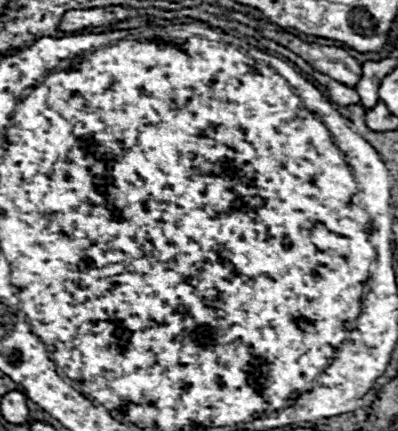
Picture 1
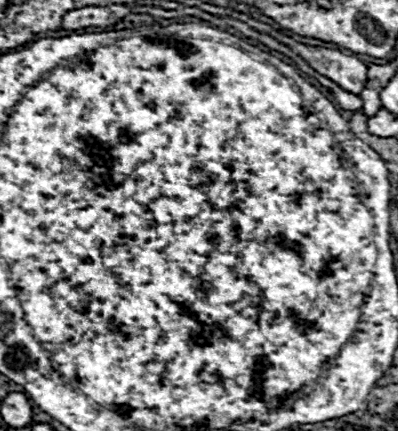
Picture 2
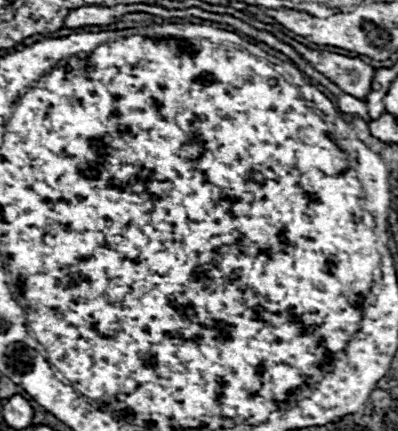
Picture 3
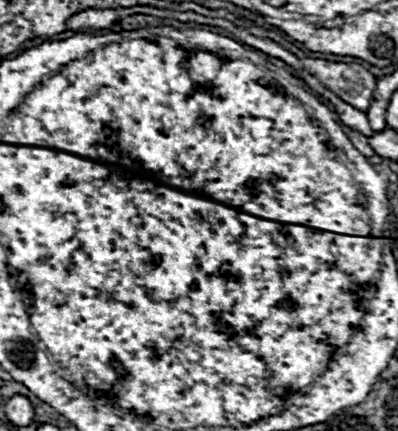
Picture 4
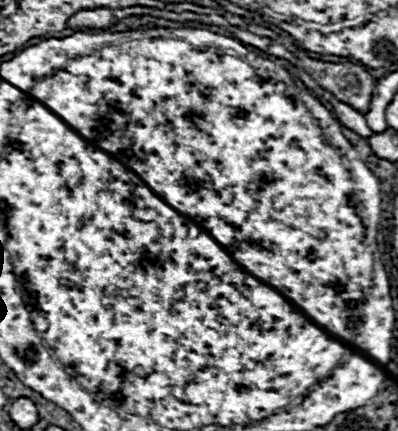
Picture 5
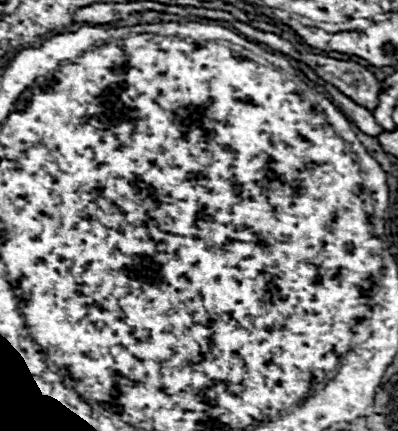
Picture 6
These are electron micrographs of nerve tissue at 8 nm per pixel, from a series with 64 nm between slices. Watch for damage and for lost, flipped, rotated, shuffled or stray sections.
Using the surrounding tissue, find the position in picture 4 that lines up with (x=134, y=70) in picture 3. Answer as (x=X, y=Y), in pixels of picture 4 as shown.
(x=133, y=75)

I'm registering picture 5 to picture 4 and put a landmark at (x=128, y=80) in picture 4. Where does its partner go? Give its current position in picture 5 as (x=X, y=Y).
(x=125, y=80)

